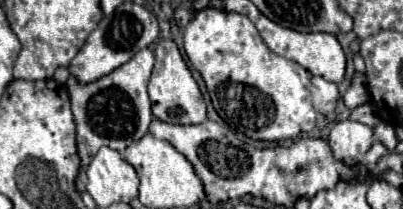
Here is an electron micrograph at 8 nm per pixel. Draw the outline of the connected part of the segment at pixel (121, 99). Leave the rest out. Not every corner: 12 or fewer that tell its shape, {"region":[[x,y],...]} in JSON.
{"region":[[154,53],[94,83],[68,79],[84,179],[96,151],[124,153],[152,123]]}

